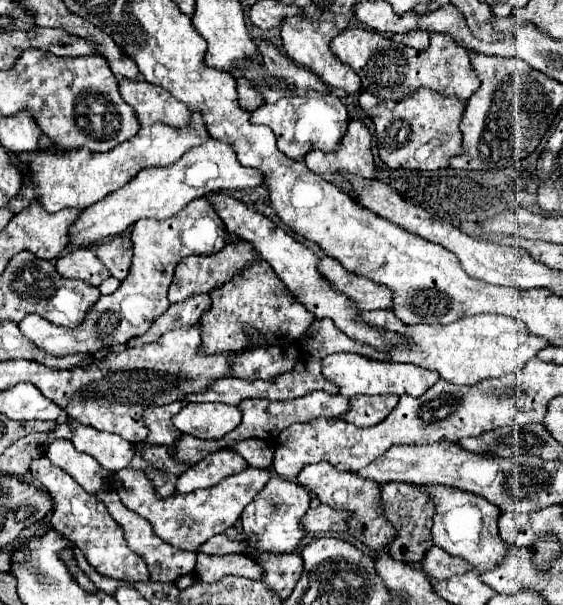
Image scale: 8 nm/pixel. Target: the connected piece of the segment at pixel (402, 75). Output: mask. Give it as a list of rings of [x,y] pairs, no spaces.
[[[346,28],[332,40],[330,50],[340,62],[352,66],[362,80],[362,90],[370,88],[372,94],[380,96],[382,100],[402,98],[424,86],[442,94],[458,96],[466,102],[480,86],[480,78],[474,74],[468,52],[444,34],[432,34],[432,44],[428,50],[416,52],[368,28]]]

